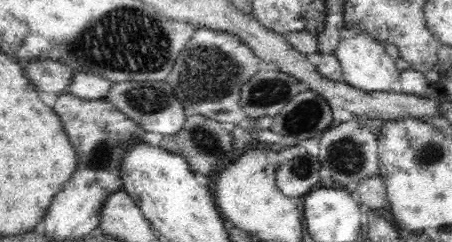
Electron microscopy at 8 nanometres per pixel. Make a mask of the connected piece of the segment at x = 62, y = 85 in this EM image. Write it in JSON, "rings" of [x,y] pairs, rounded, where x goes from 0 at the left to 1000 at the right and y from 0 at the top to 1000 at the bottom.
{"rings":[[[86,248],[53,260],[58,302],[86,376],[148,388],[164,335],[164,293],[148,269],[117,248]]]}

